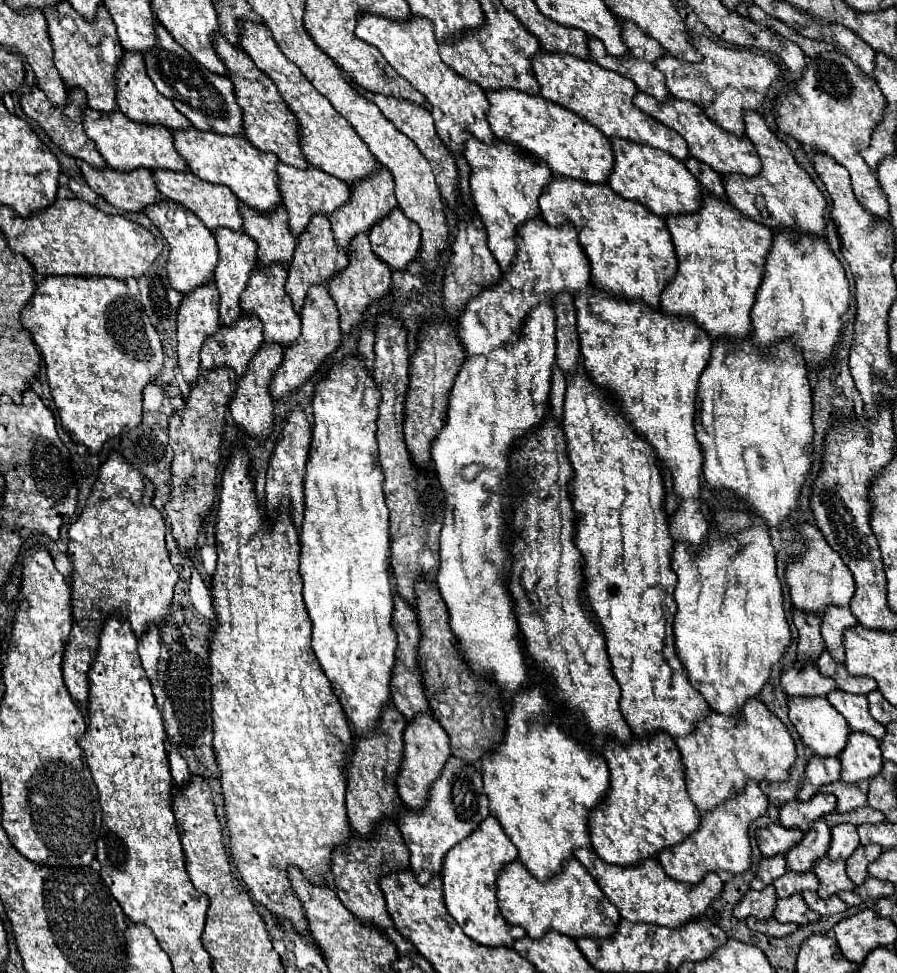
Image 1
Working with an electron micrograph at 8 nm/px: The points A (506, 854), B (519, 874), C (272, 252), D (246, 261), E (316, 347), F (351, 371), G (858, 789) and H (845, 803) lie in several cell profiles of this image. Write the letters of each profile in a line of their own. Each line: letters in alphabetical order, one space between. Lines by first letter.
A
B
C
D
E
F
G H

